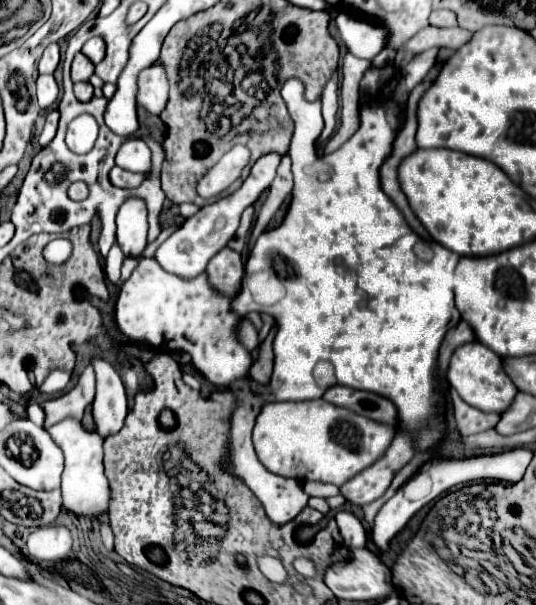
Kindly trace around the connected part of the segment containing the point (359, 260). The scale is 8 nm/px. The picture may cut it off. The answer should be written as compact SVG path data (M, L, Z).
M430 49L414 57L404 69L402 79L396 85L390 103L362 103L360 129L334 153L317 155L315 140L324 128L322 105L320 99L314 102L304 99L304 85L298 79L288 79L281 95L292 119L294 119L294 135L288 149L292 159L294 173L294 191L288 213L284 221L270 231L264 231L254 249L248 255L244 265L242 287L248 289L248 295L256 301L256 309L250 312L268 313L276 319L278 331L274 337L274 373L266 387L256 385L248 377L232 383L232 391L236 395L238 407L232 415L232 431L230 431L230 471L238 475L250 491L260 499L266 509L270 521L284 525L292 521L308 503L308 495L302 489L302 483L296 479L286 479L274 475L262 467L252 447L252 427L254 419L264 403L270 401L308 401L318 399L325 391L334 385L334 370L340 385L352 389L364 389L388 397L398 407L398 423L404 423L408 429L418 429L418 447L428 451L440 443L446 435L446 425L436 423L436 415L440 411L440 397L436 395L436 357L440 343L446 331L460 319L458 309L454 307L452 293L452 273L460 259L458 253L432 243L434 257L430 261L422 261L414 253L414 245L418 243L418 235L410 231L406 219L394 203L382 193L378 169L382 161L390 155L392 141L398 131L398 113L402 103L408 99L408 93L420 83L426 73L436 63L438 49Z

